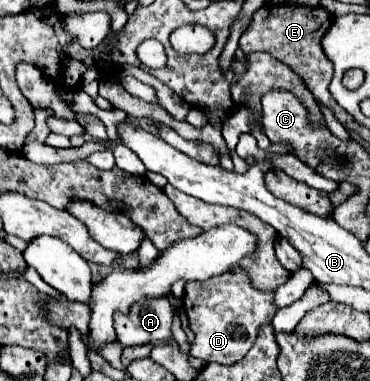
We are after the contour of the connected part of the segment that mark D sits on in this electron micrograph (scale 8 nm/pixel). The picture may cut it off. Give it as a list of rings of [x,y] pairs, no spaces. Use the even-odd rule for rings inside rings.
[[[236,269],[204,283],[188,283],[184,293],[184,311],[188,315],[190,329],[196,333],[190,353],[206,363],[234,365],[248,353],[258,331],[272,323],[278,307],[274,305],[274,291],[256,289],[248,273],[244,269]]]

